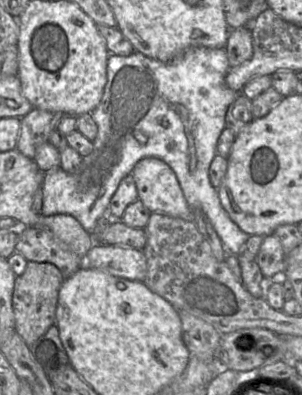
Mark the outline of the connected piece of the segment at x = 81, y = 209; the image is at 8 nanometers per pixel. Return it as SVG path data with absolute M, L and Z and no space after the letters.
M190 48L167 63L148 58L137 51L129 56L109 54L103 96L98 106L90 113L98 128L97 136L92 141L93 150L82 158L75 173L67 173L60 167L44 173L41 213L44 216L71 215L91 234L107 216L110 200L122 179L132 174L141 159L155 157L173 170L189 207L192 210L200 209L207 216L227 251L240 254L250 235L230 219L220 203L218 190L209 180L209 167L217 155L216 145L225 128L227 109L241 93L227 86L225 78L229 69L225 48Z

